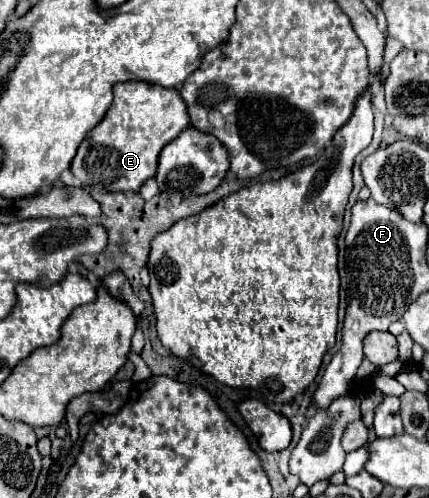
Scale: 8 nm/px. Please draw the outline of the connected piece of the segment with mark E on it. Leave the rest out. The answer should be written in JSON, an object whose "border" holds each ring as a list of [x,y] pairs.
{"border":[[[125,81],[117,83],[113,87],[115,99],[109,107],[107,115],[101,123],[97,123],[85,137],[85,141],[79,145],[73,161],[71,171],[81,185],[101,187],[107,191],[139,191],[139,187],[149,179],[155,177],[157,165],[159,165],[159,153],[161,149],[173,141],[185,127],[189,127],[189,111],[185,109],[185,103],[181,101],[181,93],[177,89],[165,89],[161,85],[145,83],[145,81]]]}

